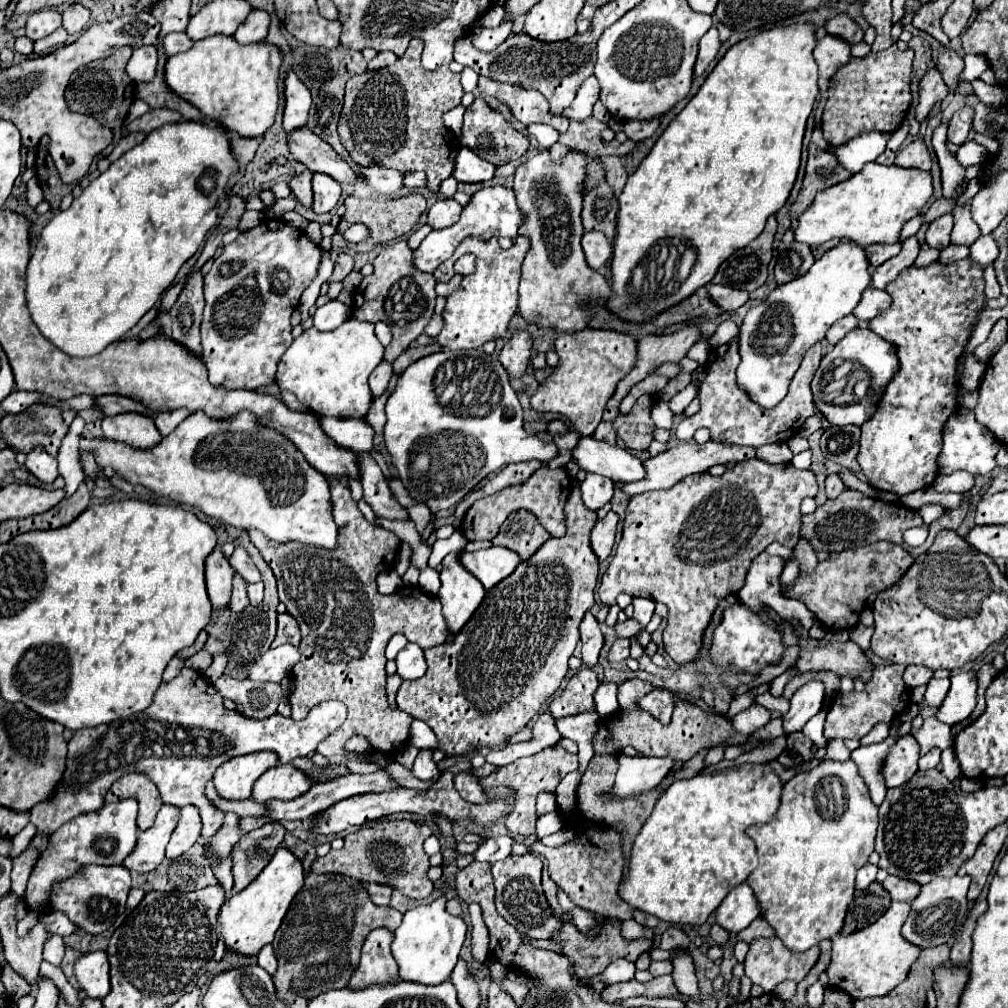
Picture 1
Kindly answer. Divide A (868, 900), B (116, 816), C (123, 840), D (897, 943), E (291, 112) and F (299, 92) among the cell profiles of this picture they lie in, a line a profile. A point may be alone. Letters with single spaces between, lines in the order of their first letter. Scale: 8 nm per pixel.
A
B C
D
E F

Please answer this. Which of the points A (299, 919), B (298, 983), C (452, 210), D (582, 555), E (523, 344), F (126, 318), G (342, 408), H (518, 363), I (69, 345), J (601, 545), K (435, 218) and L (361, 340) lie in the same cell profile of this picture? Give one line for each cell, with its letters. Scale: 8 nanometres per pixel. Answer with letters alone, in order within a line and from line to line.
A B
C K
D
E H
F I
G L
J

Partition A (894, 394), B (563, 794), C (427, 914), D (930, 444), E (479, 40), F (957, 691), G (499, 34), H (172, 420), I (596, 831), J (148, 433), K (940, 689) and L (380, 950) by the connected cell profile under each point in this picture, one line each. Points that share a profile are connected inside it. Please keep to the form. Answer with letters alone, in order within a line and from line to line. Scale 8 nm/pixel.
A D
B I
C
E G
F
H
J
K
L

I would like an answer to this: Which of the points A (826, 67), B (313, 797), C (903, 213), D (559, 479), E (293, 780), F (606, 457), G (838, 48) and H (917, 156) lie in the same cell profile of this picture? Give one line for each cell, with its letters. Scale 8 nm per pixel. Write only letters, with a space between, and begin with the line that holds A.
A G
B
C
D
E
F
H

